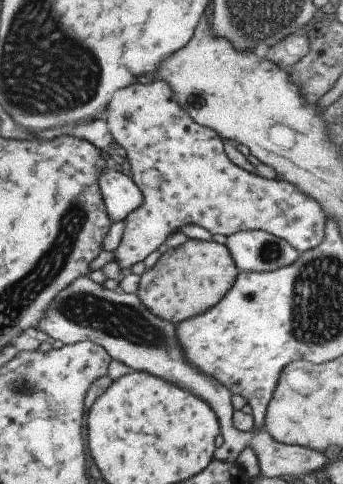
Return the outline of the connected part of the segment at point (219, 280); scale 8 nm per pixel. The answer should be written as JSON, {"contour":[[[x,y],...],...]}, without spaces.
{"contour":[[[188,239],[175,248],[169,248],[151,269],[140,275],[135,295],[155,317],[168,323],[179,323],[216,305],[233,285],[238,273],[224,245],[212,240]]]}

